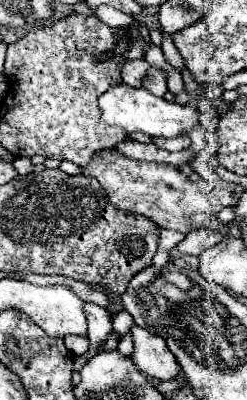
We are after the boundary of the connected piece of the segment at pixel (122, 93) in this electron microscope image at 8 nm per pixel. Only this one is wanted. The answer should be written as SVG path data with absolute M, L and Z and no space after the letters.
M126 83L114 85L106 93L102 93L98 99L98 107L100 107L100 119L104 123L122 127L128 135L140 131L140 133L146 133L150 137L176 137L184 131L190 131L200 119L200 113L188 105L168 103L162 97L148 93L144 87L136 89L136 87L130 87Z

